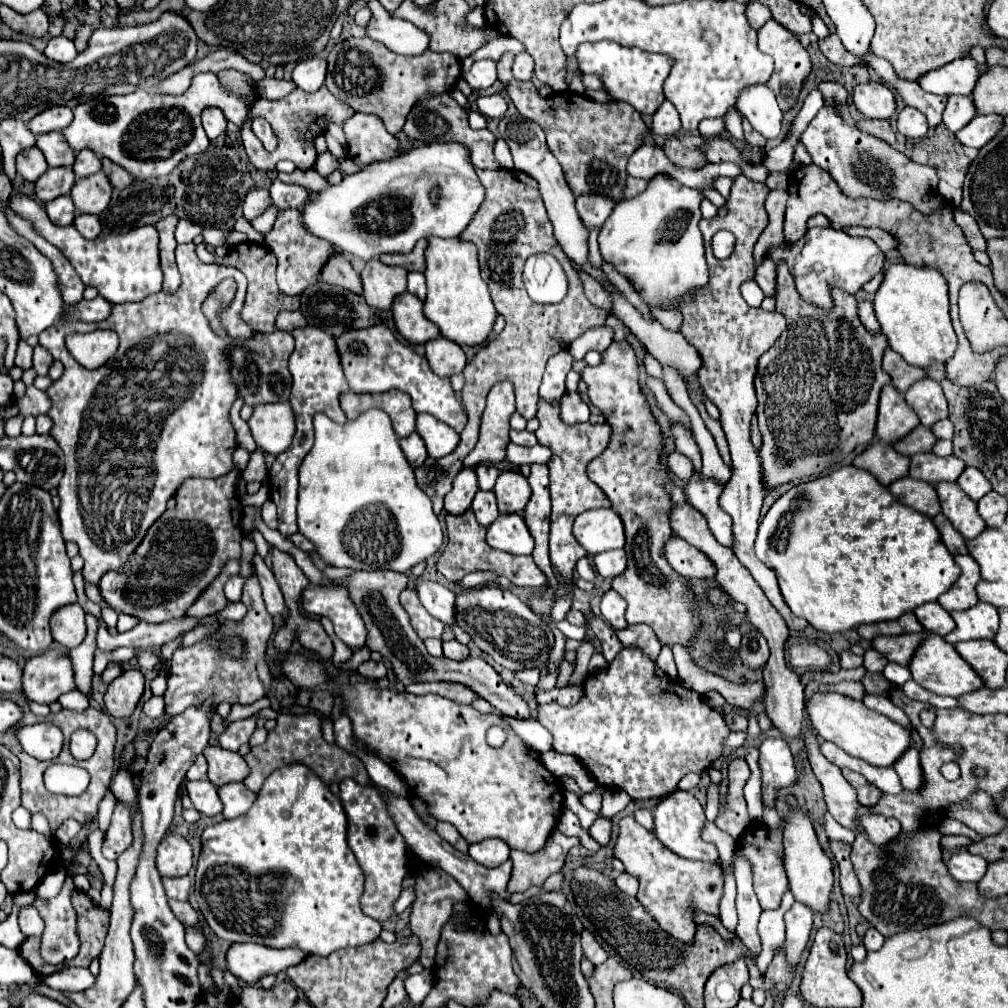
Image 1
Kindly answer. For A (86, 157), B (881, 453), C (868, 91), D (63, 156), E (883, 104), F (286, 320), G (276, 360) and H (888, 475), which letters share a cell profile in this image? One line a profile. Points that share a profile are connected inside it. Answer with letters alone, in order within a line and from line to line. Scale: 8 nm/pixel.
A
B H
C E
D
F
G

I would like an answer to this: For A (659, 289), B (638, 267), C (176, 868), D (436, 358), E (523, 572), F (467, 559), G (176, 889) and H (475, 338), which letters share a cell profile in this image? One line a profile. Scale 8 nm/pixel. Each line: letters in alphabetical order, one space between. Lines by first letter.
A B
C
D
E F
G
H

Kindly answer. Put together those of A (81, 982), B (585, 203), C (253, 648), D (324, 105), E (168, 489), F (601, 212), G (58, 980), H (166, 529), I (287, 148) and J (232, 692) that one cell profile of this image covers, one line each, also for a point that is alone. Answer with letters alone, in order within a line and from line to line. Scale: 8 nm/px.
A G
B F
C J
D I
E
H

